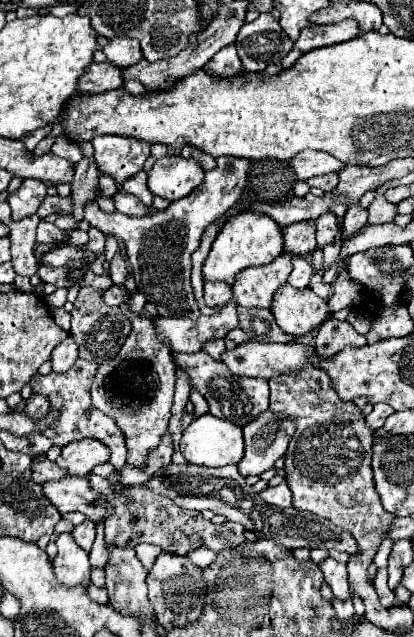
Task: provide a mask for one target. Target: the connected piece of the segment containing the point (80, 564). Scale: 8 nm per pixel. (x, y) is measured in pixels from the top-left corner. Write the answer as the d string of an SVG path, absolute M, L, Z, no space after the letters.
M62 533L56 545L58 545L58 555L52 561L56 579L66 587L90 585L92 567L88 561L88 553L80 545L76 545L70 533Z

